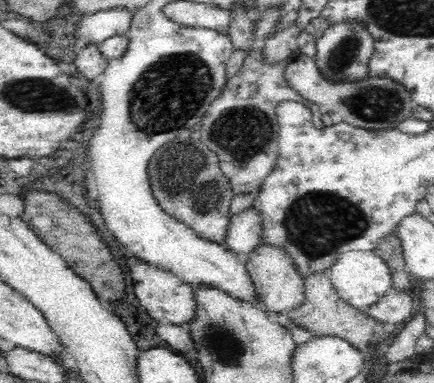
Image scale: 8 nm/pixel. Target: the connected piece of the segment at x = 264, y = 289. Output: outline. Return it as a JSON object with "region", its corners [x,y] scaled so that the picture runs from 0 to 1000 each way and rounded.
{"region":[[[613,624],[594,634],[571,663],[569,702],[581,744],[590,749],[611,815],[650,817],[689,796],[703,781],[700,721],[687,708],[673,666],[650,645],[618,634]]]}

